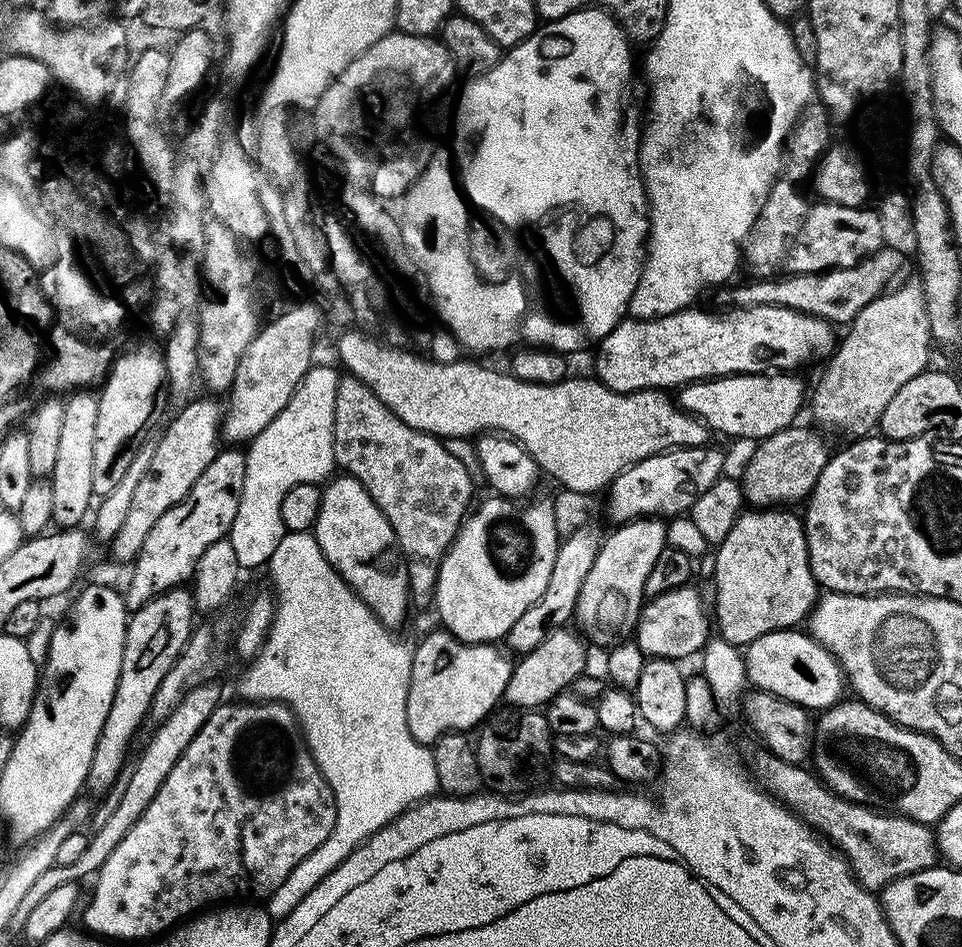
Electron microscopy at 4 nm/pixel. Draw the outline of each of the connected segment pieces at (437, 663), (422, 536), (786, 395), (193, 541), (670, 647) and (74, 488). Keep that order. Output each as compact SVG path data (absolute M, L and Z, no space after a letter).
M443 630L430 633L417 646L416 652L414 648L406 718L415 740L431 746L448 732L467 733L468 728L475 729L492 712L490 710L496 703L504 700L514 664L496 648L499 647L495 643L464 644Z
M351 374L339 377L333 408L333 458L347 475L352 476L366 490L378 506L396 535L399 555L408 566L408 587L411 599L420 608L431 605L440 573L440 561L456 541L473 507L474 485L467 467L446 452L443 439L428 432L419 432L406 426L378 400L374 390Z
M776 370L771 374L744 372L741 376L697 380L696 383L683 385L679 389L678 404L707 425L713 433L721 432L724 436L759 442L791 425L795 421L792 419L799 414L800 407L803 404L805 407L804 384L796 376L799 375Z
M239 447L225 449L225 452L224 449L217 451L210 466L202 470L198 482L190 486L186 498L166 510L146 534L139 554L134 557L132 574L124 589L125 607L129 611L136 611L154 597L187 583L204 551L227 537L238 511L237 492L243 486L246 462L245 453Z
M692 586L676 588L660 596L651 597L645 603L642 623L634 636L639 648L648 658L679 658L696 654L710 639L710 616L704 613L704 600L692 589Z
M76 390L63 401L61 438L58 441L58 456L55 459L50 481L53 488L53 512L51 523L67 530L75 528L84 515L89 515L88 503L93 503L90 470L94 464L94 430L100 413L100 401L91 391Z

